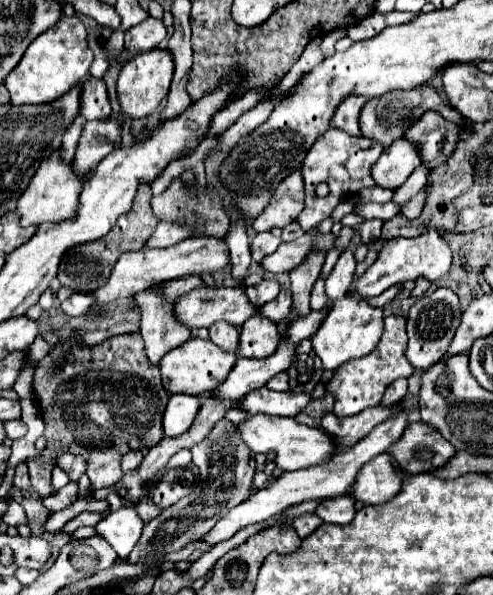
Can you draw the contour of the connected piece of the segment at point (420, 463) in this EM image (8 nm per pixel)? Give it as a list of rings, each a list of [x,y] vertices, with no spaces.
[[[413,422],[387,452],[393,454],[403,472],[419,474],[443,466],[455,454],[455,448],[435,428],[425,422]]]

